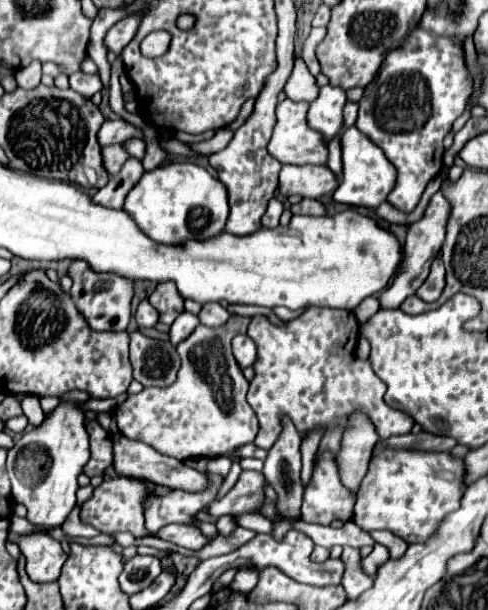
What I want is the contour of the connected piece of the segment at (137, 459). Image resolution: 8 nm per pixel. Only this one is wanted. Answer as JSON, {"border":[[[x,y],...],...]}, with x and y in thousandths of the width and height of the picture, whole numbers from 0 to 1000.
{"border":[[[234,715],[234,767],[242,777],[262,780],[262,784],[287,784],[287,787],[303,787],[311,793],[324,797],[340,797],[348,803],[385,803],[385,807],[410,807],[426,800],[426,784],[418,774],[406,774],[389,764],[381,764],[377,757],[336,748],[328,741],[320,741],[311,731],[283,725],[283,721],[266,721],[254,715]]]}

